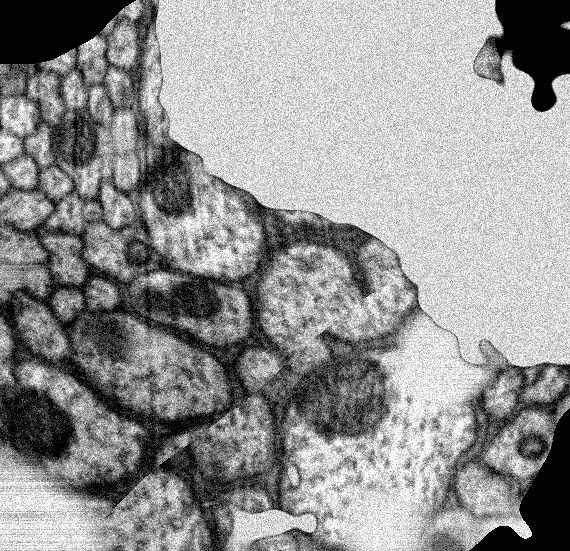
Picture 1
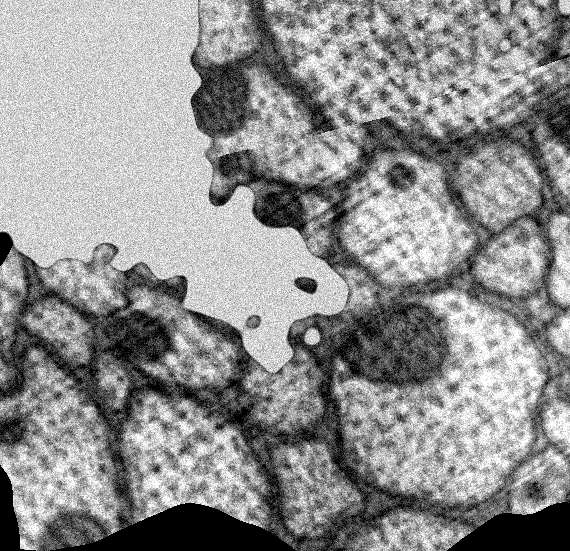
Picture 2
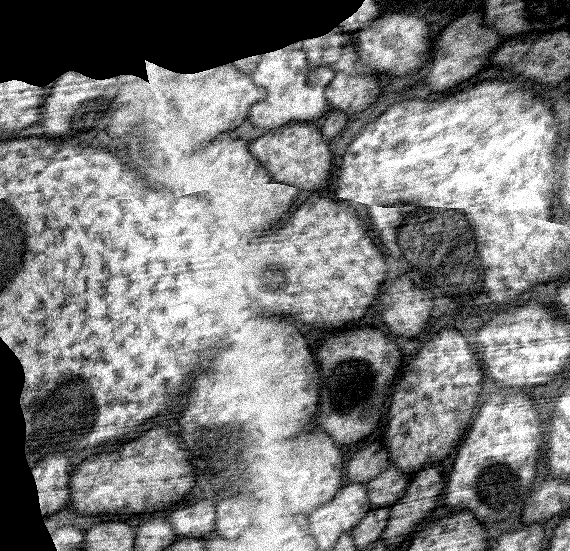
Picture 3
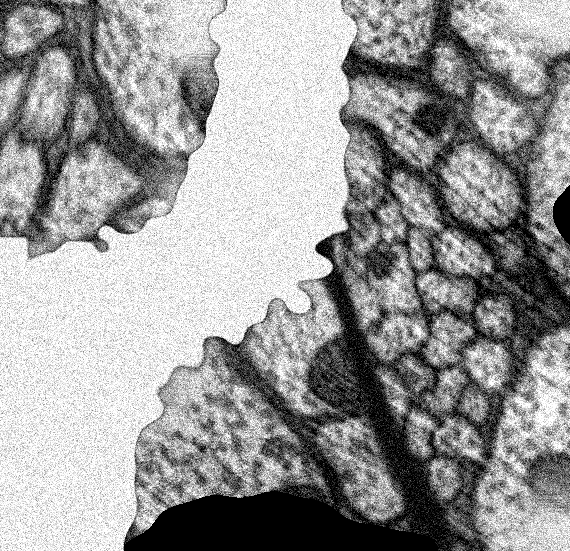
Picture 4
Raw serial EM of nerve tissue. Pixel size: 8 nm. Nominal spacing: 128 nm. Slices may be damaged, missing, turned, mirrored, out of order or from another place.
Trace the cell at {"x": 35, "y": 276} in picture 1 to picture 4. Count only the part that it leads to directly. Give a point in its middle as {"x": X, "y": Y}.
{"x": 419, "y": 246}

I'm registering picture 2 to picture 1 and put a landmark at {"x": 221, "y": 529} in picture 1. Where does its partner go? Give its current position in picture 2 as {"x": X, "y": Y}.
{"x": 277, "y": 482}

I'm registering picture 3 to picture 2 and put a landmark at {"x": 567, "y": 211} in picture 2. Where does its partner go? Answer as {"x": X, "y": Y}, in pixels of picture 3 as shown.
{"x": 245, "y": 114}

